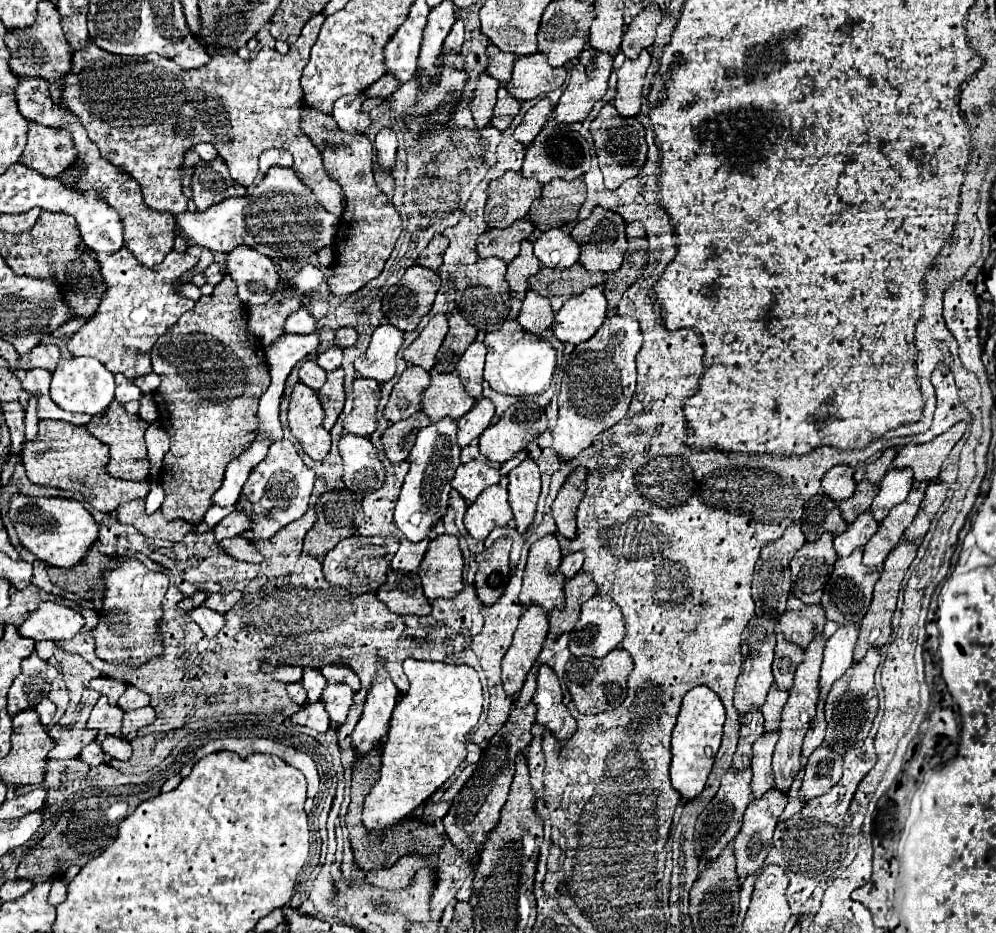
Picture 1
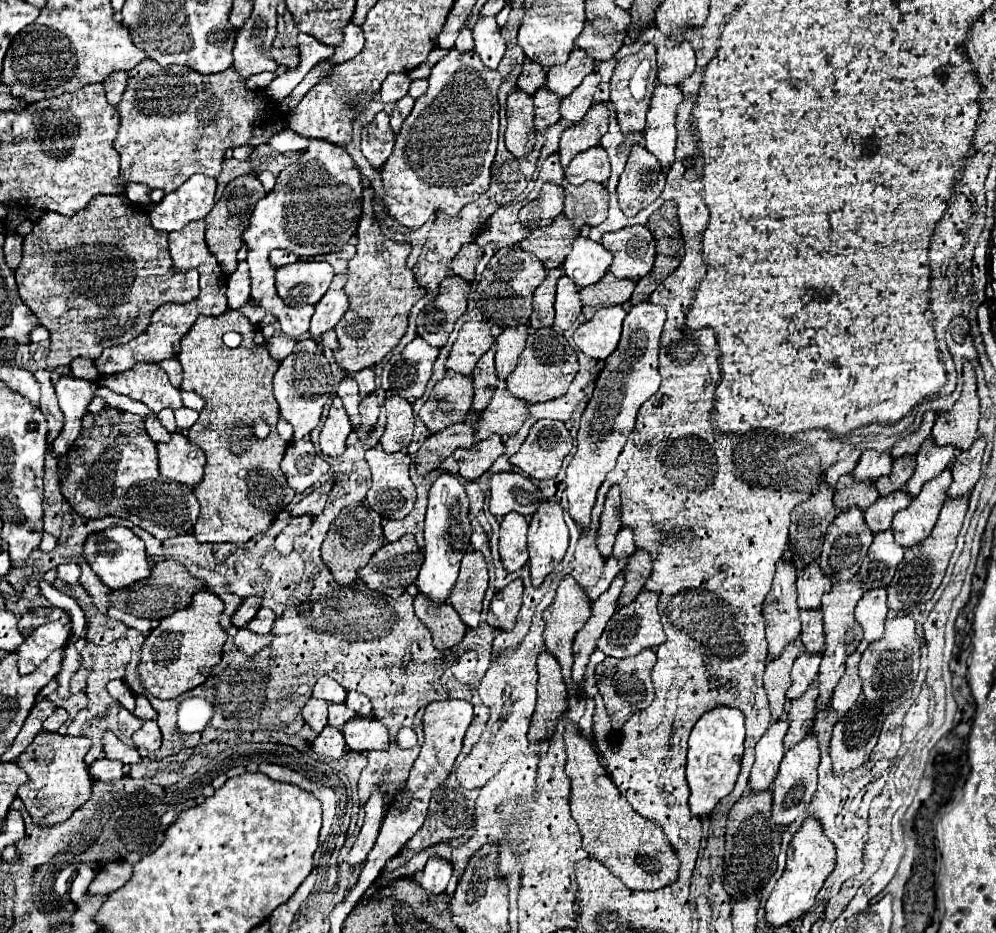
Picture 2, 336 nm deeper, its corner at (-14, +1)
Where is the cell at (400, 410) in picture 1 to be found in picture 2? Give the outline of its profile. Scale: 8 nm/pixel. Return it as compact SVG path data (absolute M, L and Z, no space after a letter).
M446 371L446 377L436 383L430 399L420 409L420 419L432 433L462 423L472 409L472 397L472 377Z

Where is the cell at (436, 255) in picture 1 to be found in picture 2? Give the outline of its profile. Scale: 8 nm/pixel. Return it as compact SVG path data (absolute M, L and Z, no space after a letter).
M466 243L460 253L452 259L452 271L454 275L460 275L466 281L474 281L474 269L478 265L478 261L482 259L484 249L476 243Z

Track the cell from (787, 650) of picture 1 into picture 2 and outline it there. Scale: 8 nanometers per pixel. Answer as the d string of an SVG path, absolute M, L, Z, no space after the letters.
M814 609L814 611L800 611L800 619L802 619L802 635L800 635L800 643L806 651L814 653L814 651L822 651L824 649L824 623L822 623L822 611Z

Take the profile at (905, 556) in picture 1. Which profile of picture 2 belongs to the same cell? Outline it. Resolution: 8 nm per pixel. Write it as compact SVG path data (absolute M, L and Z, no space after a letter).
M966 495L956 497L956 499L948 497L944 507L942 507L942 511L940 511L938 523L934 525L932 533L922 543L916 543L916 545L906 549L904 561L898 565L896 575L894 575L892 583L888 585L888 607L890 609L908 611L918 603L926 603L928 599L932 599L932 595L936 593L938 585L944 579L944 573L946 573L948 561L950 561L952 553L954 553L956 537L960 533L960 527L962 527L966 511L968 511L968 497Z

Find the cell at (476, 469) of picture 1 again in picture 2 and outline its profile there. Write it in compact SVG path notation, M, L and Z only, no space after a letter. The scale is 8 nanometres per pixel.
M498 473L490 477L490 513L504 517L516 511L524 517L532 517L544 501L542 489L522 473Z

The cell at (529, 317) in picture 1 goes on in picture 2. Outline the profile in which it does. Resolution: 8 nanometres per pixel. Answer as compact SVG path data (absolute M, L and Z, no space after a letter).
M566 275L558 281L556 289L556 319L554 327L556 329L570 329L572 323L578 319L582 309L582 301L578 297L578 287L574 281L570 281Z

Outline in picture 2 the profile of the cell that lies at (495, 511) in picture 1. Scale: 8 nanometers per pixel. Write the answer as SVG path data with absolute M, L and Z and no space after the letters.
M508 513L500 523L500 557L508 573L522 569L528 561L526 549L528 521L520 513Z

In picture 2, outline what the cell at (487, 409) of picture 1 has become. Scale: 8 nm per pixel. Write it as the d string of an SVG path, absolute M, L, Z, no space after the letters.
M488 437L474 445L474 449L458 449L454 451L454 459L460 467L460 475L466 481L476 481L482 477L492 463L504 455L504 443L500 437Z

